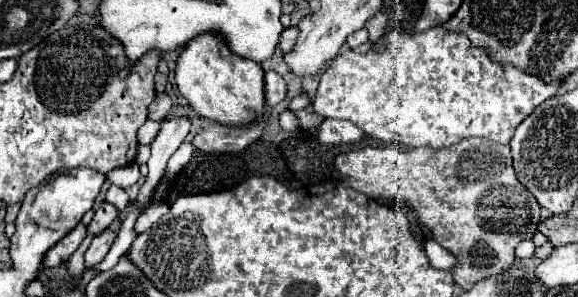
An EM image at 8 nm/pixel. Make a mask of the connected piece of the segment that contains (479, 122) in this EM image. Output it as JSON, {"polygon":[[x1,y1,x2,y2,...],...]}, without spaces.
{"polygon":[[396,23,387,34,387,50,357,54,347,50,329,62,321,76,313,110,323,118,343,118,357,124,367,136,383,142,405,144,411,148,449,148,463,138,487,138,509,144,515,128,559,88,559,82,545,84,517,68,497,66,473,48,463,34,451,34,437,26,415,34]]}

